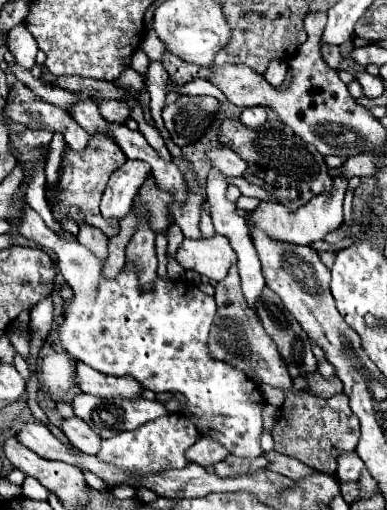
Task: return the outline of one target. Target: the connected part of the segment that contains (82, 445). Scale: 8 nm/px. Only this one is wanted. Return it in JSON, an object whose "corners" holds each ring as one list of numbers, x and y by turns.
{"corners":[[78,417,62,419,62,431,70,439,70,443,76,449,80,449,82,453,88,453,88,455,98,453,100,437,94,435,94,431,90,431,90,427,86,427,86,423,82,423,82,419,78,419]]}

